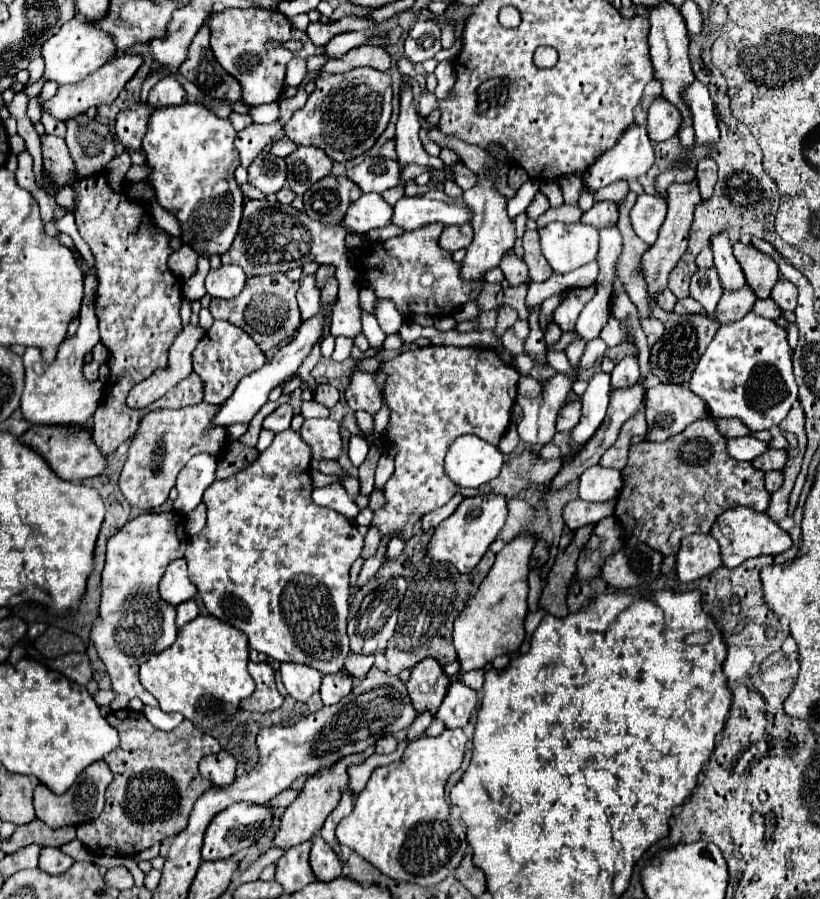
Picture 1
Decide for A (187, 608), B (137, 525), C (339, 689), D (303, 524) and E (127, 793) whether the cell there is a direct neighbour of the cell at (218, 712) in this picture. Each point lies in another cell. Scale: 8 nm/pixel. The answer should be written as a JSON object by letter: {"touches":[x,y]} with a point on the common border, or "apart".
{"A":{"touches":[189,621]},"B":{"touches":[146,660]},"C":"apart","D":{"touches":[232,626]},"E":{"touches":[196,726]}}

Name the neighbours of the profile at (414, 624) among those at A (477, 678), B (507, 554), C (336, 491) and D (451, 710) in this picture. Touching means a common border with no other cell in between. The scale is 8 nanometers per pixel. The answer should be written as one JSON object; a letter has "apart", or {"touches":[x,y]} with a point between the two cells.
{"A":"apart","B":{"touches":[465,606]},"C":"apart","D":"apart"}

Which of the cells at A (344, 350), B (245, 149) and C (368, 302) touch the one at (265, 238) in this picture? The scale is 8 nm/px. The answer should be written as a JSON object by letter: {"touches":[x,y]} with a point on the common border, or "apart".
{"A":{"touches":[344,336]},"B":"apart","C":{"touches":[358,298]}}

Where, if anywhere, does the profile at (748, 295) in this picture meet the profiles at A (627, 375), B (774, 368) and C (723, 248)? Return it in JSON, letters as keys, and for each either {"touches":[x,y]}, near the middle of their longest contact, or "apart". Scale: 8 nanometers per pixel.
{"A":"apart","B":{"touches":[737,319]},"C":{"touches":[736,287]}}

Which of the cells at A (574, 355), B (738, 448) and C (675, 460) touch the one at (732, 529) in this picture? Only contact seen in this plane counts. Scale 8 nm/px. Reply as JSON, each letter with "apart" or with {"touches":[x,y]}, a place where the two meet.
{"A":"apart","B":"apart","C":{"touches":[734,506]}}

